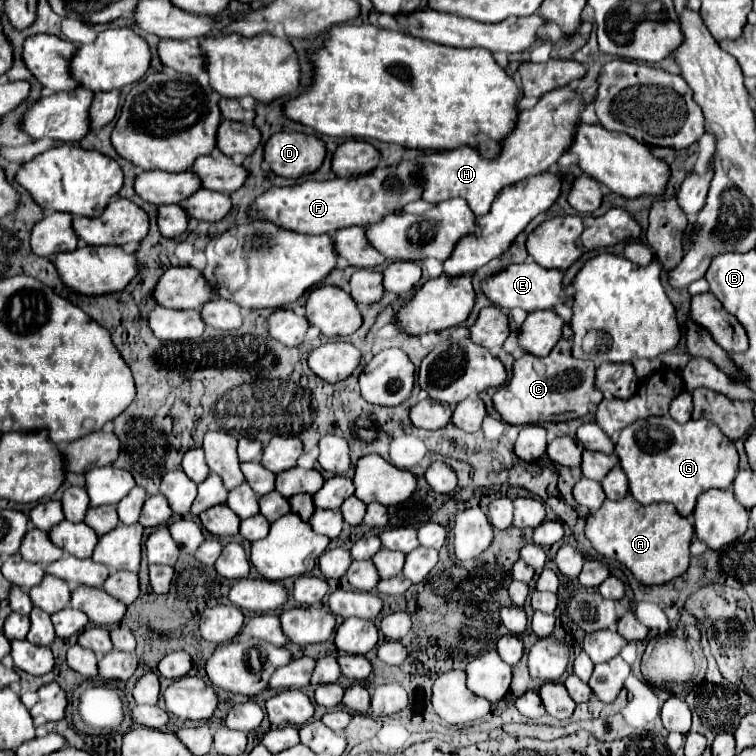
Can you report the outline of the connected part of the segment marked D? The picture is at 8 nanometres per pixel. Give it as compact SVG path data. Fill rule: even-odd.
M278 132L264 148L264 160L282 178L300 178L316 172L326 158L324 142L314 134Z

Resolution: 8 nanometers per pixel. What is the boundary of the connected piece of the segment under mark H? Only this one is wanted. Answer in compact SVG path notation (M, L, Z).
M562 86L556 88L548 94L544 94L540 98L540 102L530 108L530 110L522 110L516 122L516 130L512 130L512 134L504 140L502 144L502 154L498 160L484 160L476 154L476 150L472 150L470 146L460 146L456 150L448 150L448 152L432 152L428 156L424 156L420 160L420 178L424 178L424 200L428 202L442 202L448 198L464 198L468 202L468 206L472 208L472 212L476 216L484 216L490 212L490 206L496 198L496 194L504 188L510 186L518 180L524 180L526 176L534 176L534 174L542 174L546 170L550 170L558 158L572 146L574 142L574 134L576 134L576 126L582 122L580 114L586 110L588 102L580 96L580 92L576 92L572 86Z

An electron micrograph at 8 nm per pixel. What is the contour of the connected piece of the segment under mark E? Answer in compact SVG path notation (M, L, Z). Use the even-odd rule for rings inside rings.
M528 260L524 264L512 264L508 266L506 270L498 272L496 276L484 280L482 288L486 292L486 296L498 304L500 308L522 308L526 312L532 312L532 310L550 310L558 304L568 304L572 298L566 294L564 290L564 284L562 284L562 272L560 270L548 270L548 268L542 268L540 264Z

